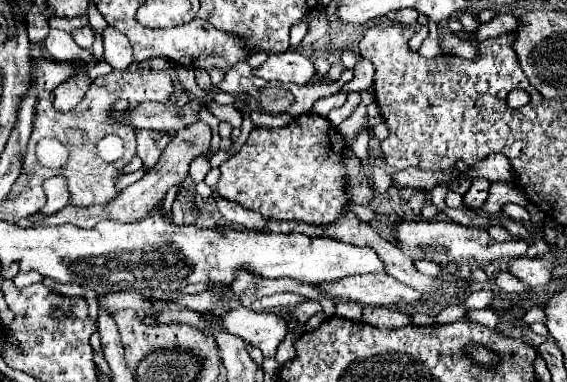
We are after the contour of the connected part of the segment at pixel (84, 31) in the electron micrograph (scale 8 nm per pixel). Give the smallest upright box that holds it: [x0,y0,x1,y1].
[71,28,93,50]

